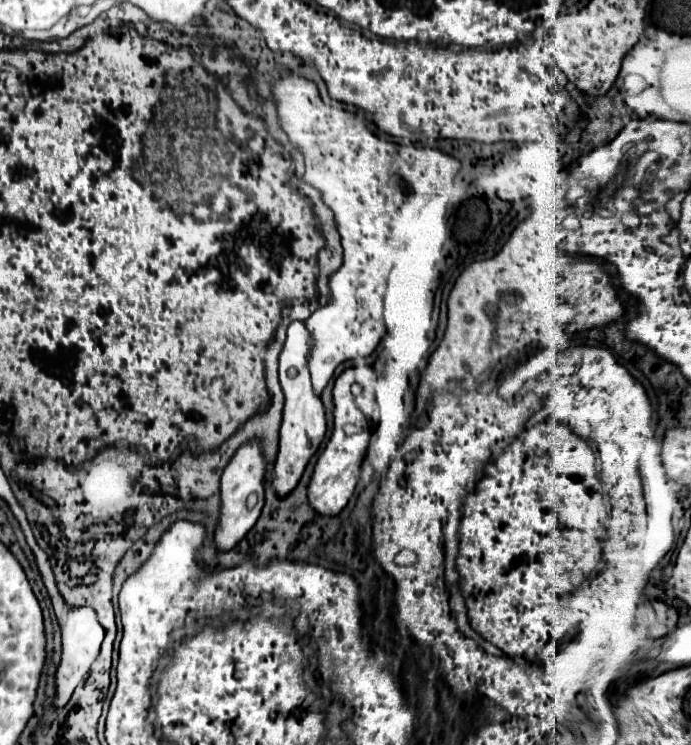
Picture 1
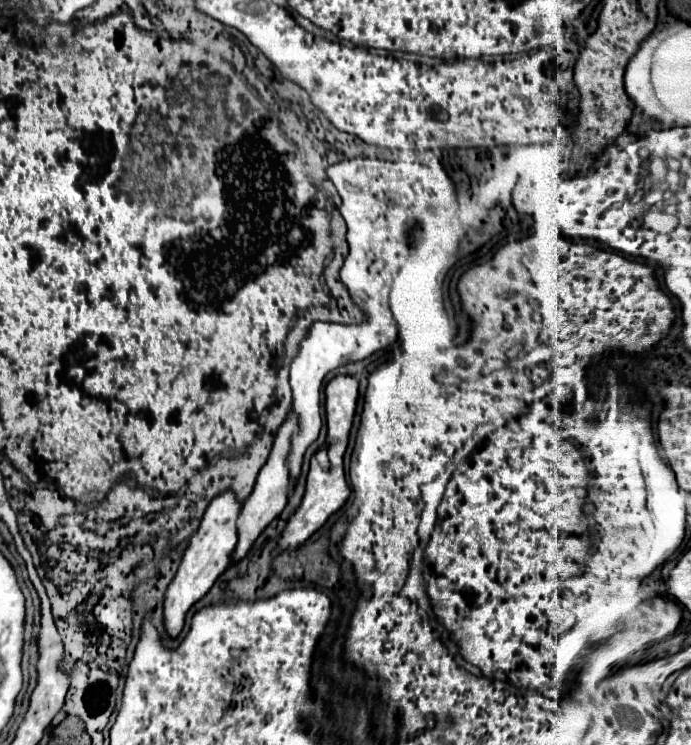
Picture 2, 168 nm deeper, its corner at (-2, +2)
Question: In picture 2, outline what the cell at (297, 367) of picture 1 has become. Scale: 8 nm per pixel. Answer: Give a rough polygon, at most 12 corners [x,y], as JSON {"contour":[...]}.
{"contour":[[289,413],[269,461],[243,503],[241,561],[255,537],[283,511],[291,477],[285,459],[297,429]]}

